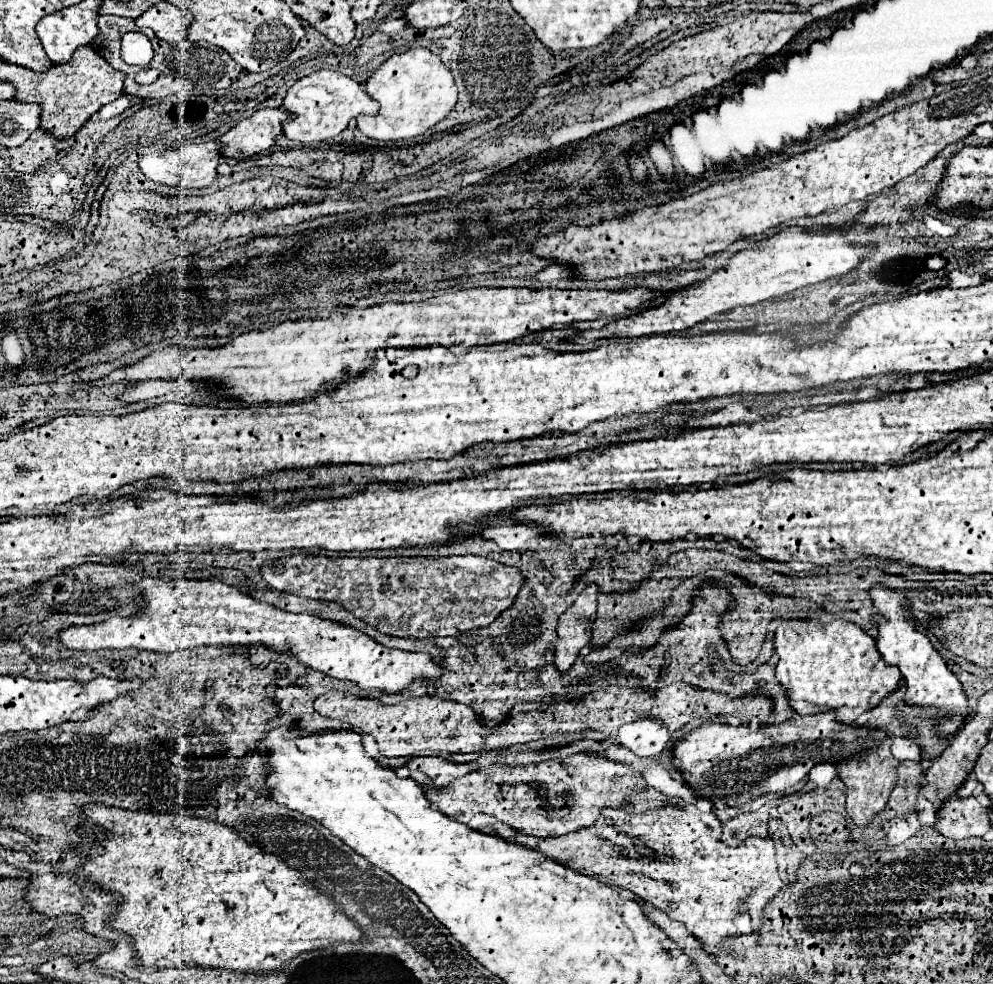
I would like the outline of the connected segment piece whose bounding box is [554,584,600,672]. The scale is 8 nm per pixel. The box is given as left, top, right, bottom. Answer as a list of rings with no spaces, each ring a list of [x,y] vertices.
[[[588,584],[576,598],[576,602],[560,616],[558,620],[558,646],[554,664],[560,672],[566,672],[574,660],[578,658],[580,650],[592,638],[592,624],[594,612],[598,606],[598,586]]]

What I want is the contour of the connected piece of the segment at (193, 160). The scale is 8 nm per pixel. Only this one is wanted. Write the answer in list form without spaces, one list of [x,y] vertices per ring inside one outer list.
[[[210,140],[210,142],[190,142],[186,146],[174,146],[158,152],[144,154],[138,162],[142,174],[160,184],[168,186],[182,186],[182,188],[206,188],[214,182],[216,178],[216,168],[220,162],[220,142]]]

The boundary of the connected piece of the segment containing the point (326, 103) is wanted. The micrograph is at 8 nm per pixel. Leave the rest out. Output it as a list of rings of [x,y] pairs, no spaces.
[[[318,70],[294,82],[294,86],[290,86],[284,98],[282,108],[288,114],[284,120],[284,136],[294,142],[328,140],[330,136],[336,136],[346,128],[348,114],[352,120],[352,116],[354,118],[360,114],[374,116],[378,112],[378,104],[362,90],[362,86],[356,80],[344,76],[342,72],[332,70]]]

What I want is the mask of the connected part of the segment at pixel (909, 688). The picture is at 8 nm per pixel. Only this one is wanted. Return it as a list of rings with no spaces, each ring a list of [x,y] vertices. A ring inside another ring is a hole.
[[[874,584],[868,590],[872,604],[878,614],[878,638],[876,646],[882,654],[886,664],[896,664],[906,680],[906,696],[904,700],[908,704],[920,704],[920,706],[932,706],[938,710],[938,716],[942,716],[938,724],[938,734],[952,734],[962,724],[964,716],[968,714],[968,700],[964,694],[964,688],[956,674],[948,668],[948,664],[942,660],[938,650],[932,646],[928,636],[920,632],[918,624],[914,624],[914,614],[910,600],[904,596],[902,590],[892,590],[882,584]]]

